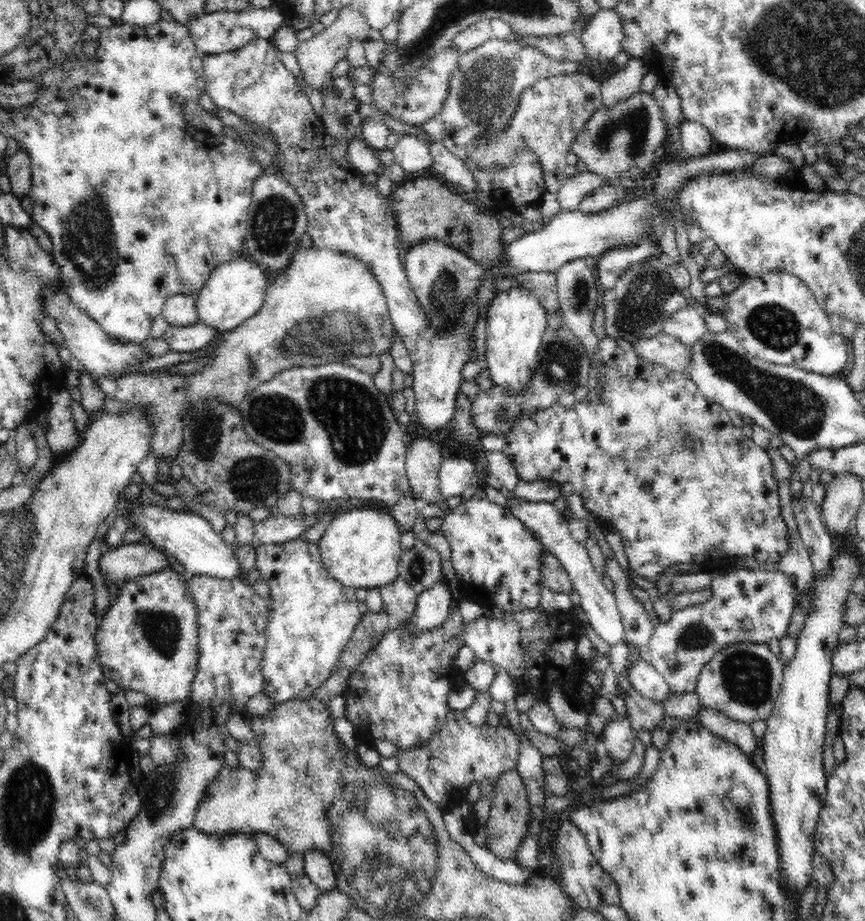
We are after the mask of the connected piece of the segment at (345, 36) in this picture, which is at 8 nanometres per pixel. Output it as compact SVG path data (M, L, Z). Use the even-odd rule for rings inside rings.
M341 8L338 18L327 28L323 29L312 38L302 41L294 52L298 61L298 68L302 78L296 78L298 88L304 93L308 88L325 90L329 88L330 72L333 67L347 56L350 41L357 38L361 41L369 39L368 31L372 29L361 10L357 8Z

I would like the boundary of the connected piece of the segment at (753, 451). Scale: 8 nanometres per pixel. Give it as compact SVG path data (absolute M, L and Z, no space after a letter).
M606 337L598 344L598 356L596 366L591 367L592 374L596 374L597 380L602 383L600 404L574 404L571 408L564 408L556 402L551 408L522 416L510 433L488 434L482 437L484 450L488 452L502 452L512 460L521 481L556 481L559 484L570 483L574 486L575 493L581 496L585 508L594 512L600 522L616 527L622 537L622 548L626 553L629 568L636 574L651 581L658 577L674 564L698 563L702 565L701 572L708 571L715 574L720 564L724 564L724 558L753 557L760 562L778 562L790 550L790 536L786 523L779 516L779 496L777 480L774 477L772 461L767 449L756 446L751 438L742 434L741 428L734 427L730 414L714 402L709 402L699 392L696 383L687 375L675 373L665 366L648 362L636 353L632 343Z

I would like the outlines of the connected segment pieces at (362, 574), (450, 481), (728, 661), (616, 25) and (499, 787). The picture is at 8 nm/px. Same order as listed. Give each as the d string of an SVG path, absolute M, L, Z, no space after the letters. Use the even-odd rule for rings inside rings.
M353 509L336 515L318 542L326 570L348 588L380 588L399 577L403 534L387 510Z
M443 458L439 471L439 491L444 498L461 496L470 486L470 482L476 473L474 463L466 458Z
M736 642L728 644L723 650L716 652L712 660L700 671L696 686L696 695L700 699L700 706L708 707L726 715L735 721L752 724L756 720L767 720L775 707L777 696L783 684L783 666L767 644L752 642Z
M614 8L602 9L588 20L580 41L589 58L608 64L623 50L622 17Z
M517 769L505 772L494 783L491 813L489 819L484 822L487 827L488 848L501 859L512 859L516 854L519 844L529 835L527 828L533 820L530 814L530 803L525 791L524 783Z

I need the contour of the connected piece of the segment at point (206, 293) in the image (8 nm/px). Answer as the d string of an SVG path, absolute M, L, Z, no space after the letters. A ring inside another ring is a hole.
M247 253L217 266L196 294L198 321L214 327L222 334L233 331L260 310L269 285L266 275L267 271Z

